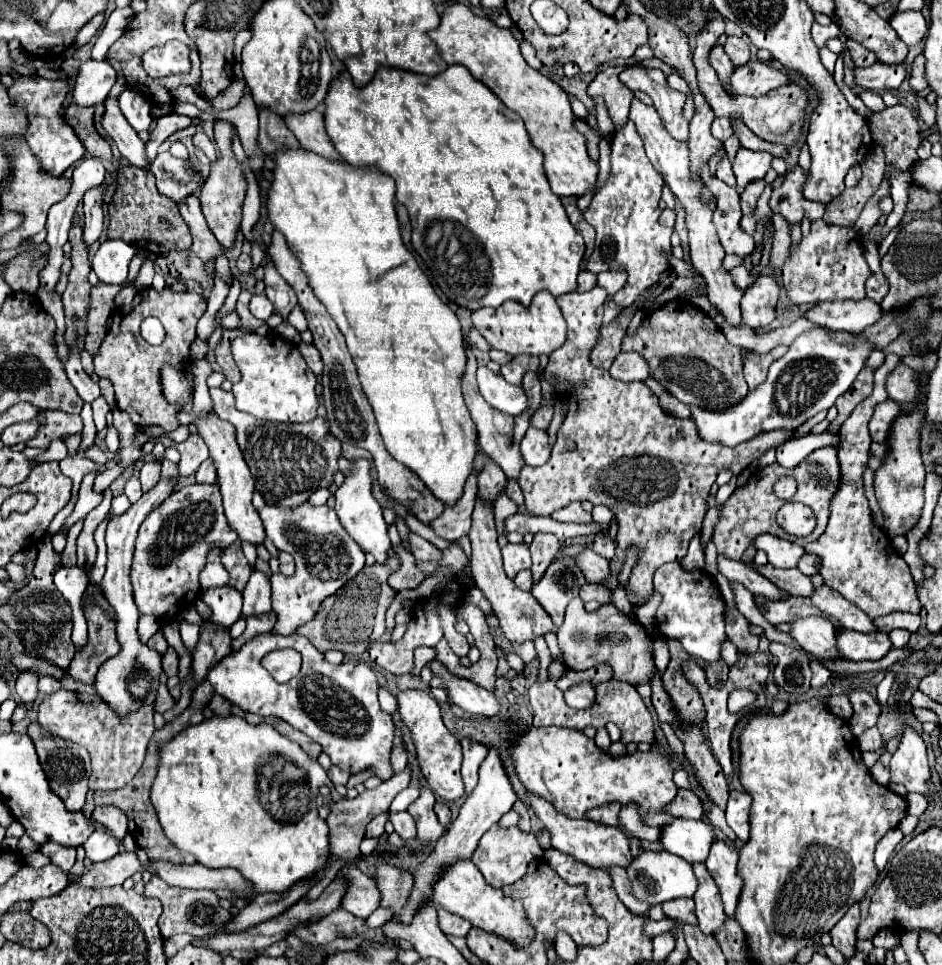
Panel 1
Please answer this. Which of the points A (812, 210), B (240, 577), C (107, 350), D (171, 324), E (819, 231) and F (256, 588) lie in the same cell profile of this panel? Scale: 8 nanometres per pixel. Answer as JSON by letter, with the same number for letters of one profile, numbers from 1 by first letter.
{"A":1,"B":2,"C":3,"D":3,"E":4,"F":5}

